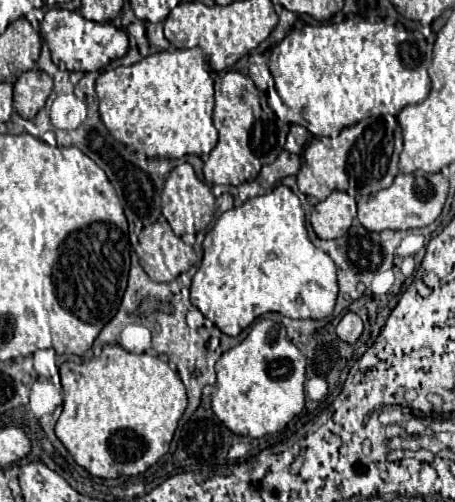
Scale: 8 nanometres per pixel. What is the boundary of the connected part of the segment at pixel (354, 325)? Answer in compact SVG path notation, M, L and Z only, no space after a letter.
M346 312L346 314L342 316L338 328L336 328L340 340L344 340L344 342L348 342L348 344L354 344L354 342L362 336L362 330L364 330L364 324L362 324L360 316L354 314L354 312Z

